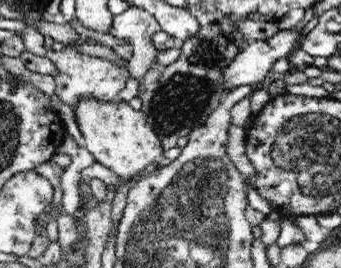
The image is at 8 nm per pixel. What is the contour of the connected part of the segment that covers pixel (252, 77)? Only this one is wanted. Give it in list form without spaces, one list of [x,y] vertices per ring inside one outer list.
[[[284,30],[276,32],[268,40],[251,41],[246,50],[226,66],[224,87],[232,91],[243,85],[258,87],[266,84],[268,73],[274,70],[275,61],[288,57],[295,50],[299,34]]]

